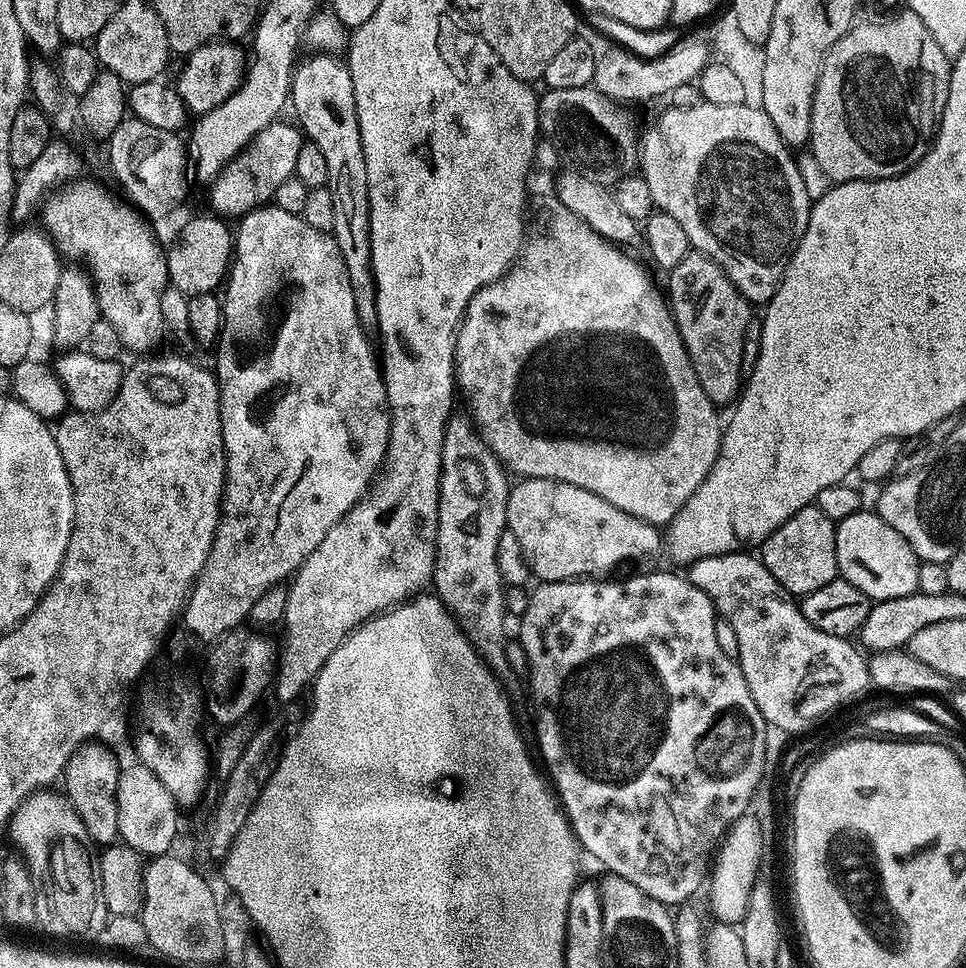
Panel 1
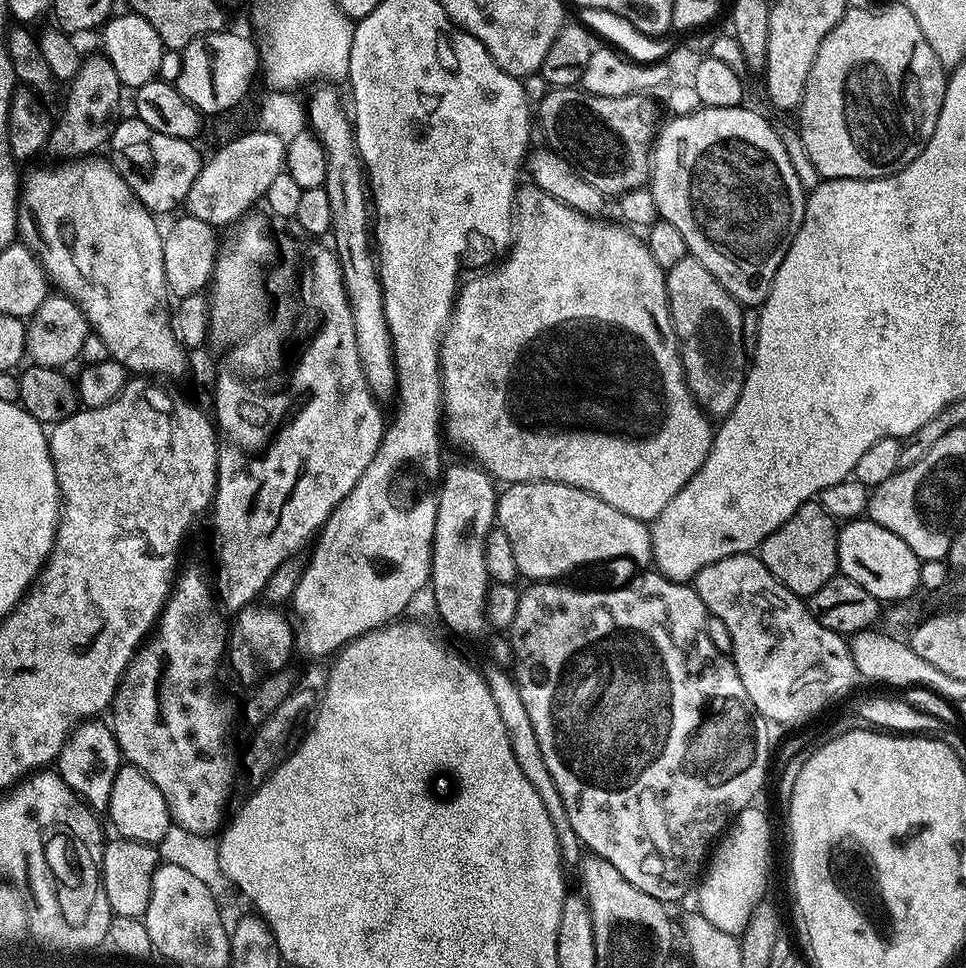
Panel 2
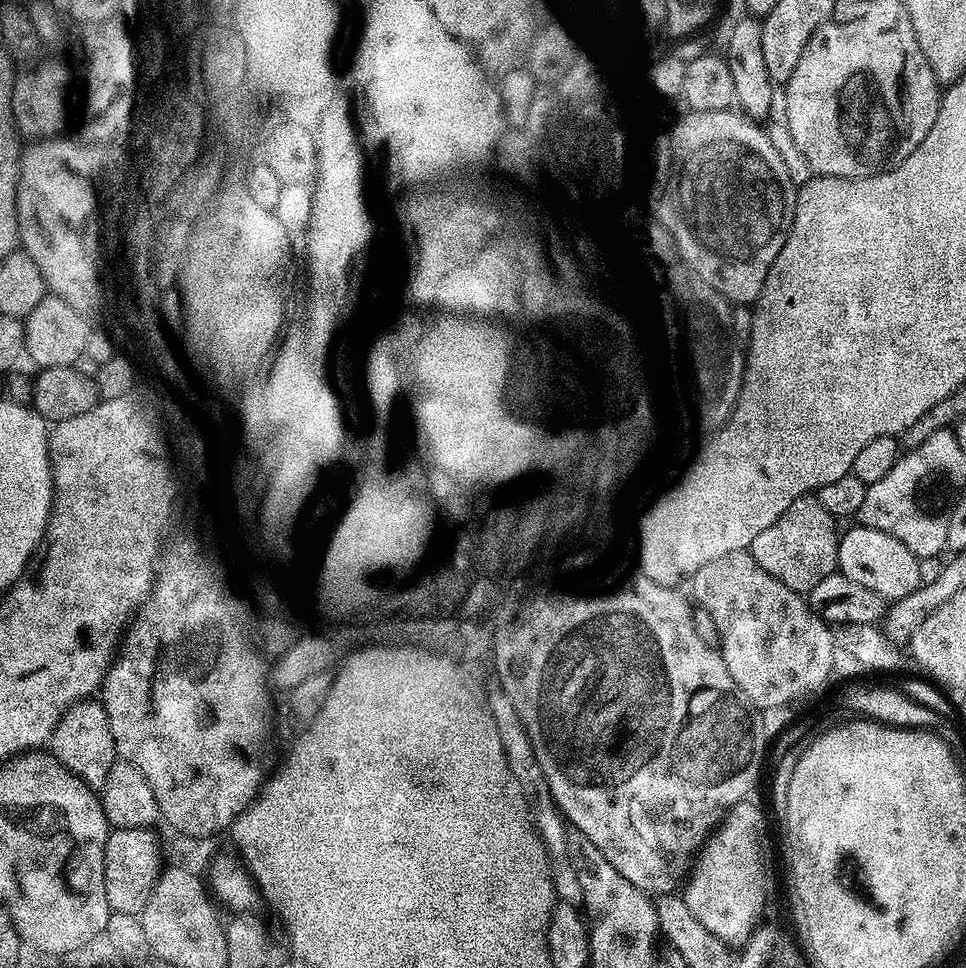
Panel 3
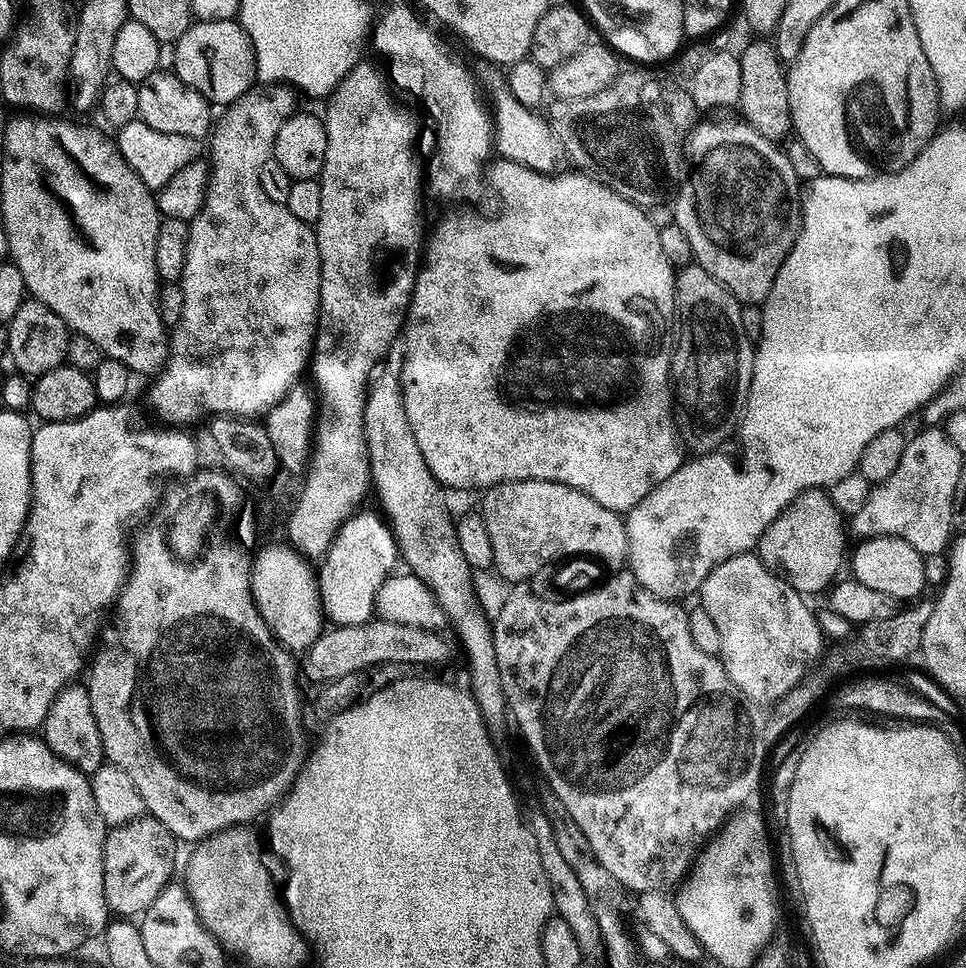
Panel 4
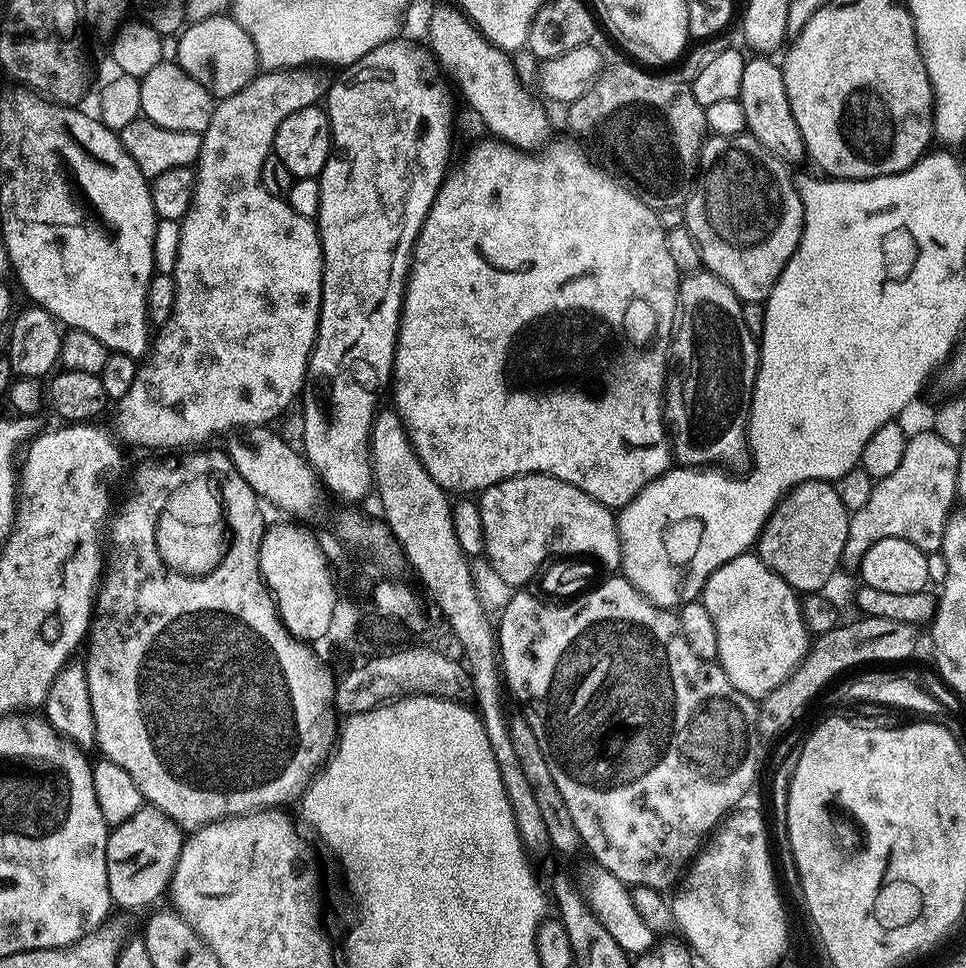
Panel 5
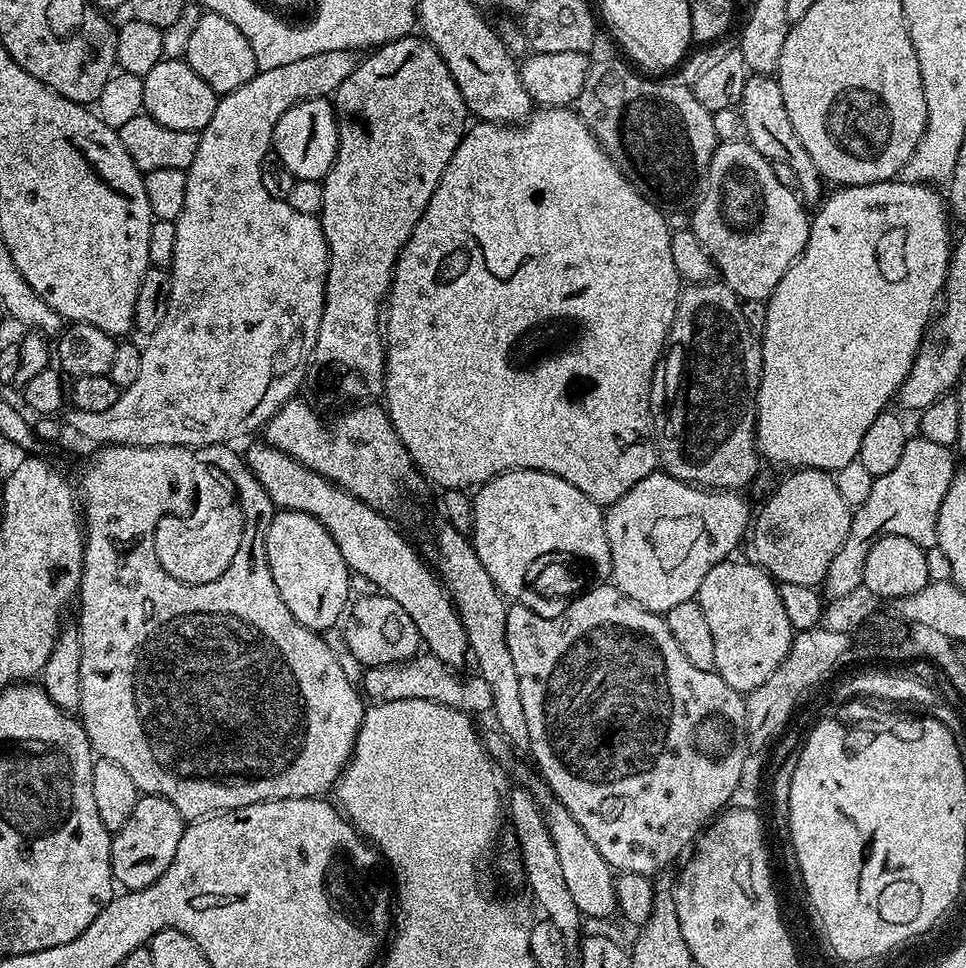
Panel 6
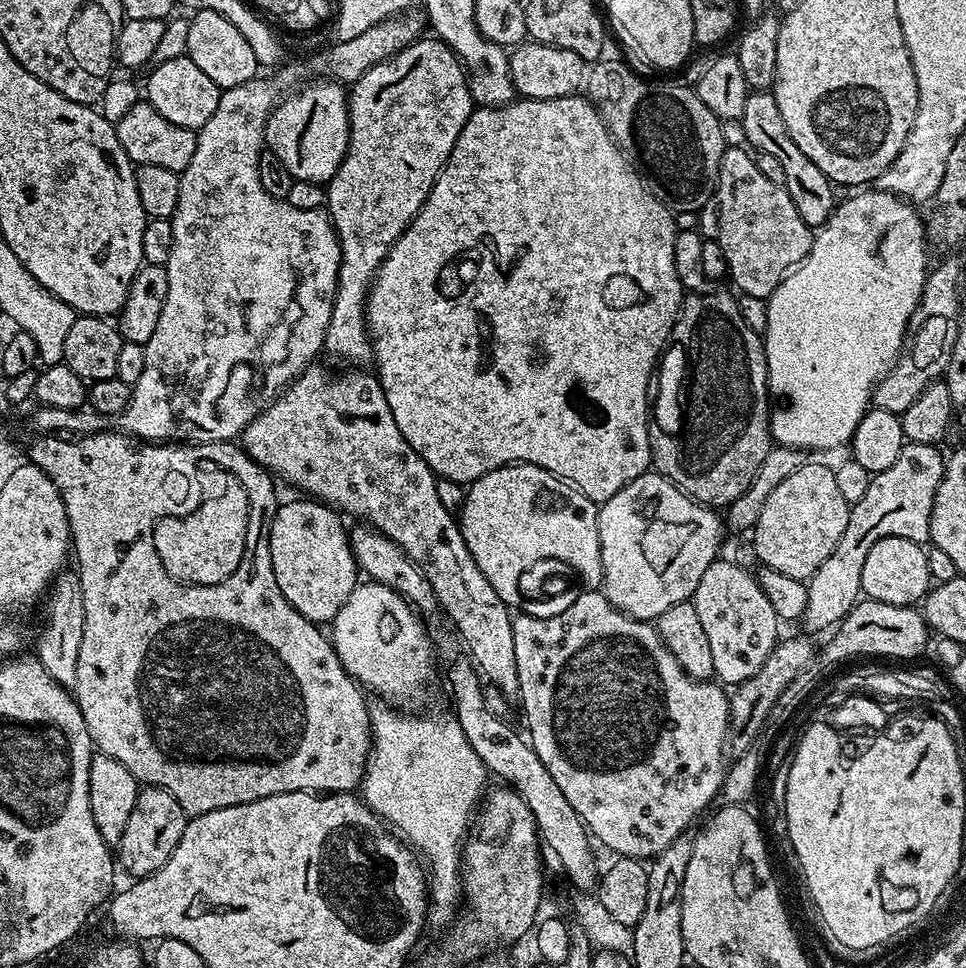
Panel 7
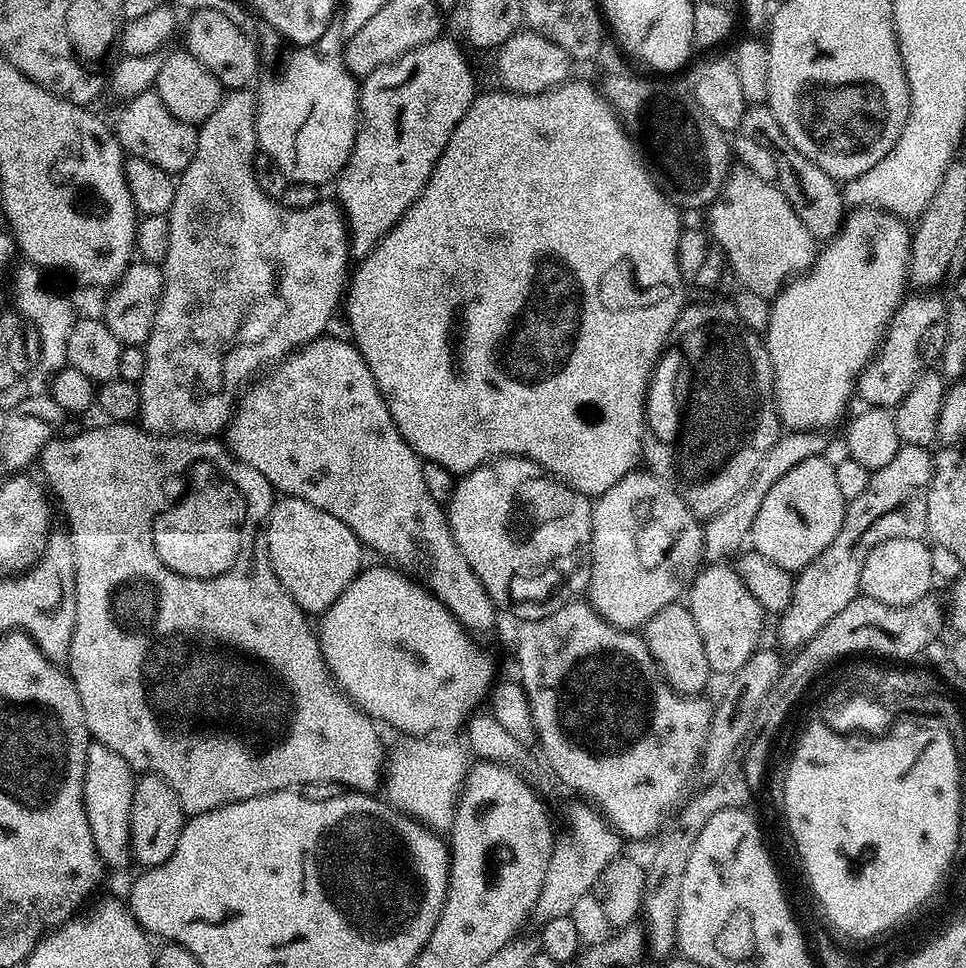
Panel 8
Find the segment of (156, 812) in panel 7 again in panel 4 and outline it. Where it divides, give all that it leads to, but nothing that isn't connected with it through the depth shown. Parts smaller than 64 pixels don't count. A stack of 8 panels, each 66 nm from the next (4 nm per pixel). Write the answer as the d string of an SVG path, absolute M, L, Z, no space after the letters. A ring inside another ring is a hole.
M147 814L116 828L108 828L104 843L104 897L109 909L120 918L136 918L173 879L178 841L162 822Z

